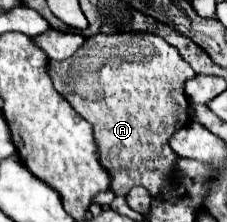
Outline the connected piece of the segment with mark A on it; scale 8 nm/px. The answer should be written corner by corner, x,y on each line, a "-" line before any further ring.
112,33
94,35
84,41
84,45
64,61
50,61
50,77
54,87
68,99
78,115
82,115
94,127
94,137
98,139
102,165
112,175
112,191
116,195
128,195
136,185
142,185
150,195
160,195
176,187
174,167
178,161
176,151
170,147
170,137
192,123
190,101
184,95
184,83
194,79
194,69
182,59
178,49
170,47
162,37
152,33

